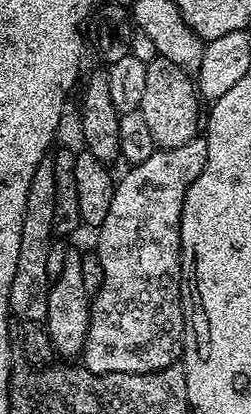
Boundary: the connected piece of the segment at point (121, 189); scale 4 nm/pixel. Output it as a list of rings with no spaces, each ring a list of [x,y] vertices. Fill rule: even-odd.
[[[195,138],[184,142],[184,146],[175,148],[158,148],[144,162],[127,167],[126,173],[114,185],[112,194],[112,206],[108,206],[108,215],[97,229],[98,246],[96,253],[103,266],[103,285],[98,293],[92,296],[90,305],[90,321],[86,341],[82,347],[81,363],[89,372],[96,374],[112,374],[113,372],[158,372],[161,368],[167,368],[175,363],[180,356],[180,345],[184,339],[184,325],[182,322],[182,243],[180,242],[180,218],[182,217],[182,200],[186,197],[188,186],[196,182],[196,178],[204,170],[204,162],[208,158],[208,146],[205,139]]]

